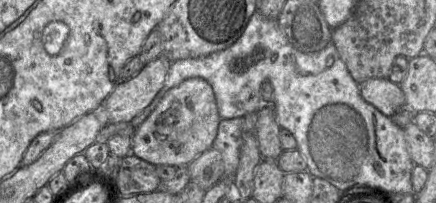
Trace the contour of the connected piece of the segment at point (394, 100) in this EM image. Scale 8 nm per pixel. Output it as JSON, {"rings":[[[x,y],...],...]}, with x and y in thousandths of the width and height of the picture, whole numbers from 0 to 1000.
{"rings":[[[890,384],[839,394],[826,414],[826,458],[839,502],[888,576],[899,576],[931,532],[931,483],[917,419]]]}

